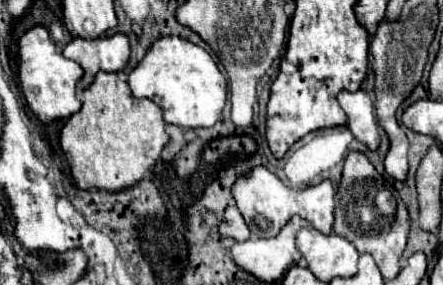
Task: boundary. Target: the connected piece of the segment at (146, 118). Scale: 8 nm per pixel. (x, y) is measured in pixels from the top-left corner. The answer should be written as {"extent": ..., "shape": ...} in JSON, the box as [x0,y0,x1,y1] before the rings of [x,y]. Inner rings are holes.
{"extent":[61,72,169,192],"shape":[[[97,72],[93,84],[83,90],[81,102],[81,110],[61,130],[61,148],[71,164],[77,188],[105,188],[113,192],[135,186],[169,142],[161,108],[151,100],[135,98],[129,84],[119,80],[115,72]]]}

